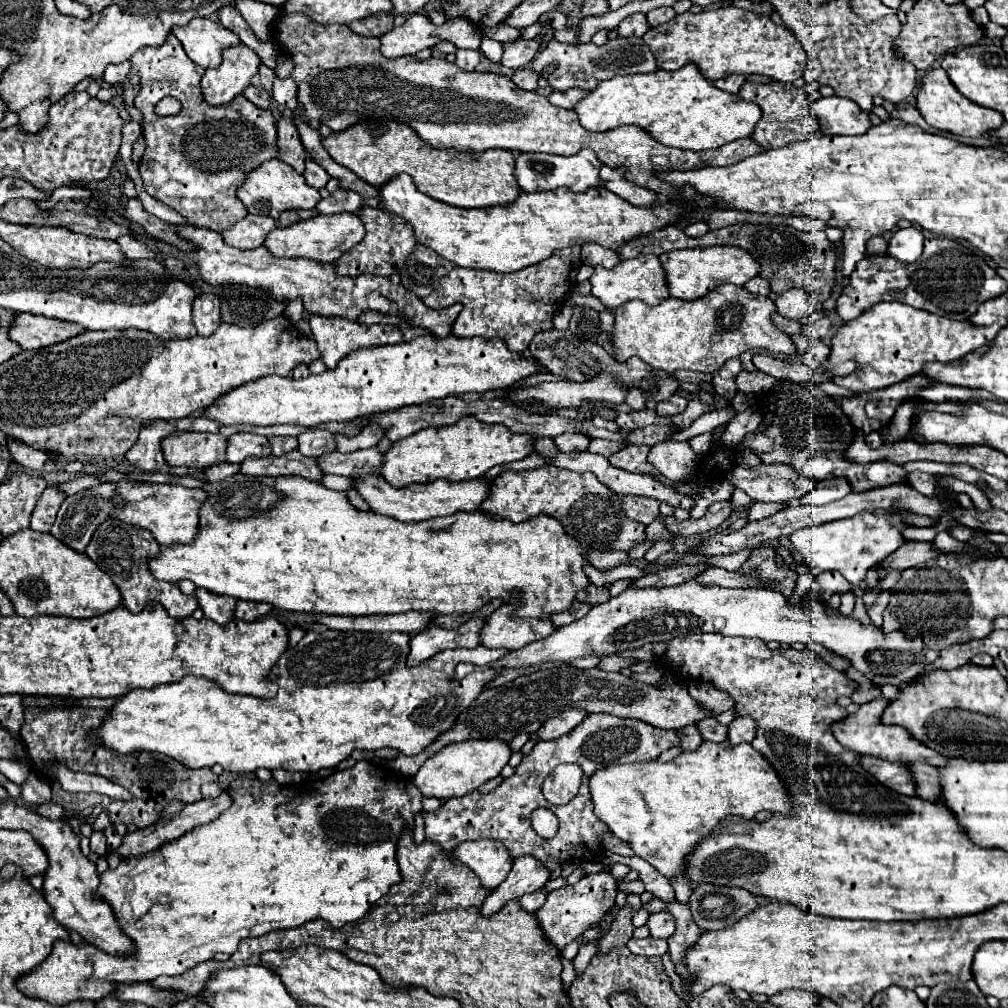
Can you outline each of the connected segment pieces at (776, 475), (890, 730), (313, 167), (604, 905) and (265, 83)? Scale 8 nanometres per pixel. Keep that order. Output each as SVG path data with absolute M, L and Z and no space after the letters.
M756 465L756 467L736 467L726 479L746 491L752 501L794 501L800 499L814 487L814 481L798 475L790 465Z
M874 699L866 705L862 705L854 715L840 719L836 723L832 723L832 733L836 737L838 743L842 743L846 749L860 753L860 755L872 755L872 757L880 757L886 761L922 761L922 763L930 763L934 767L946 767L948 759L928 747L924 747L922 743L918 743L916 739L910 737L910 733L898 725L884 725L880 723L880 715L884 711L884 707L888 705L888 699Z
M306 159L306 171L304 171L304 179L314 187L314 189L322 189L330 175L318 165L318 163L312 163L312 159Z
M606 871L590 873L590 875L584 875L574 887L566 885L556 891L550 891L544 907L540 907L540 911L536 911L534 915L540 923L540 929L544 931L546 941L552 947L564 949L570 941L580 937L586 929L590 929L598 921L602 921L602 917L612 909L612 905L616 901L616 893L618 893L618 885L610 873L606 873Z
M260 65L260 85L262 85L266 91L272 91L274 79L276 79L276 73L274 73L270 67Z

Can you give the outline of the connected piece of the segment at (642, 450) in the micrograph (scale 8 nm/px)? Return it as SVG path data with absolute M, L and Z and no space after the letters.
M628 445L622 451L612 453L608 457L608 461L614 467L630 471L630 473L654 473L654 475L658 475L658 471L654 471L654 467L646 461L648 451L650 451L650 447L646 447L646 445Z

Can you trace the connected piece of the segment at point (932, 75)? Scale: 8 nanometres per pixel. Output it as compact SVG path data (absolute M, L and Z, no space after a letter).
M932 69L926 73L926 77L922 79L922 87L916 95L918 103L918 111L922 113L922 117L928 121L928 125L940 129L940 131L948 131L954 135L962 135L962 137L982 137L992 129L998 129L1004 123L1004 117L998 111L980 107L976 103L972 103L970 99L964 99L956 87L952 85L952 81L948 79L948 75L942 69Z

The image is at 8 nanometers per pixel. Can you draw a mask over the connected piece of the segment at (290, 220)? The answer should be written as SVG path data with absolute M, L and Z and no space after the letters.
M310 209L310 211L286 211L286 213L280 215L278 225L280 227L290 227L290 225L294 225L298 221L304 221L304 219L310 219L310 217L316 217L316 215L318 215L316 209Z

